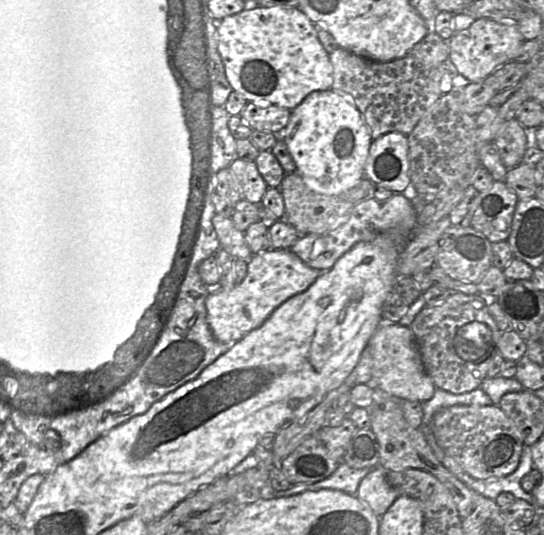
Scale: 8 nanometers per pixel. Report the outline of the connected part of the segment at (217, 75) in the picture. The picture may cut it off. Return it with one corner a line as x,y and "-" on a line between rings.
206,19
208,39
208,71
211,80
212,103
214,106
224,106
229,94
233,91
229,84
221,56
217,48
217,27
213,19

